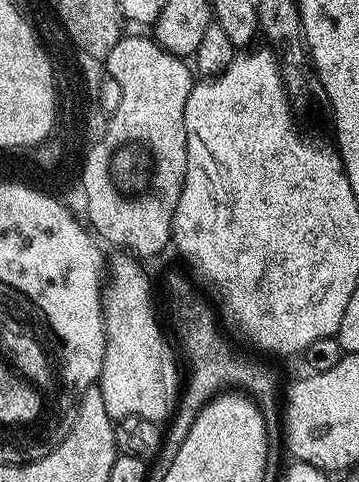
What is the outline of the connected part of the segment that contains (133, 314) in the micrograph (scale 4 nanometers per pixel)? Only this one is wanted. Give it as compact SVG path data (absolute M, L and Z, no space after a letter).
M118 251L115 254L111 261L109 258L108 276L105 278L102 291L106 346L102 373L96 384L102 388L104 407L112 419L139 417L162 423L173 414L180 396L180 357L171 338L164 332L163 322L162 325L158 322L158 313L154 310L154 293L150 290L150 277L142 266L145 264L125 251Z

